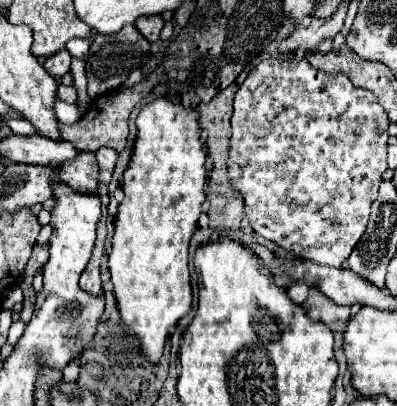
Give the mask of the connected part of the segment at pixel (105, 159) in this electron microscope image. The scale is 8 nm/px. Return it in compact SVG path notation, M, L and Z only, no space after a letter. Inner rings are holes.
M100 148L96 152L96 158L98 158L98 166L100 166L100 178L98 178L98 190L102 190L102 210L106 212L106 206L108 206L108 182L110 182L110 176L114 172L114 164L116 164L116 150L112 148Z

